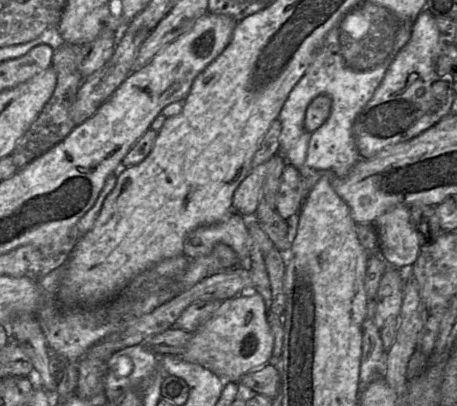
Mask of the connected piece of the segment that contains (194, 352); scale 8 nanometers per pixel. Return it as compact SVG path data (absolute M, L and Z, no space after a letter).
M255 290L222 301L215 313L192 335L180 356L212 371L224 382L235 382L269 363L274 337L267 319L263 297Z

